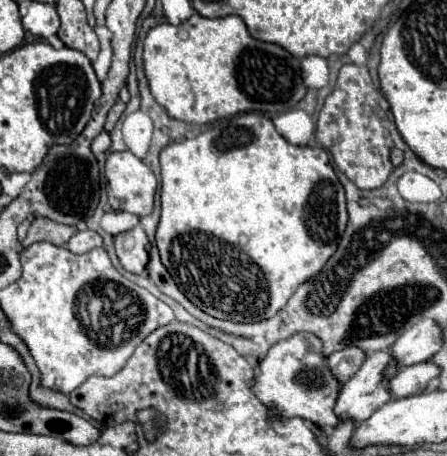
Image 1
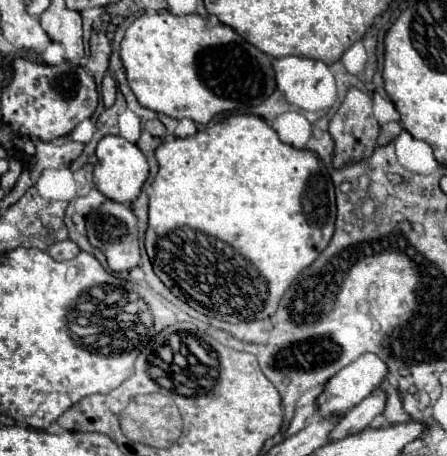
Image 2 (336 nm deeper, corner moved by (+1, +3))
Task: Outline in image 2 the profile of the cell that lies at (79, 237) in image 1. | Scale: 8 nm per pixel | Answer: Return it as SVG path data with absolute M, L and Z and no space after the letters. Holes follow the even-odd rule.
M62 240L62 242L56 242L48 248L48 254L54 258L54 260L70 260L74 256L78 256L80 248L72 242L72 240Z

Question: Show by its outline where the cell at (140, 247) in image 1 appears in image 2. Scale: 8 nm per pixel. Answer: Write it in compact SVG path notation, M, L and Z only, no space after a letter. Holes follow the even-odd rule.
M106 200L100 208L92 210L86 216L86 236L94 248L98 248L102 254L106 252L110 270L122 272L122 270L130 270L130 268L138 266L138 262L140 262L138 224L136 224L136 216L130 210L130 206L114 202L114 200Z

